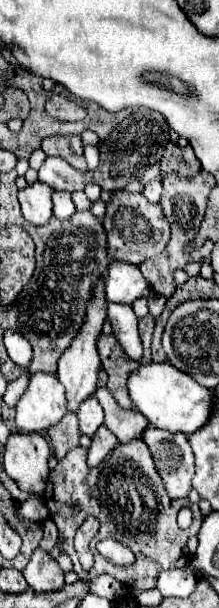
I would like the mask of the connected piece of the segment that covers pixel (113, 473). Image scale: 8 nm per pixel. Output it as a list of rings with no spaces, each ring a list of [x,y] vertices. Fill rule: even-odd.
[[[136,440],[130,444],[118,444],[98,466],[96,470],[86,464],[86,454],[88,450],[76,448],[70,450],[50,472],[48,480],[48,490],[44,492],[44,502],[46,508],[50,510],[50,518],[58,526],[58,540],[60,540],[60,550],[64,550],[72,562],[74,562],[74,572],[78,574],[80,580],[88,580],[100,574],[110,574],[118,582],[122,582],[128,588],[136,590],[150,590],[156,588],[158,572],[160,570],[172,570],[172,568],[184,568],[190,562],[190,552],[186,548],[186,540],[194,534],[198,534],[202,526],[200,518],[200,508],[192,504],[188,498],[184,500],[172,500],[168,498],[160,476],[154,468],[152,454],[146,446],[144,440]],[[78,502],[82,512],[74,514],[70,504]],[[188,506],[192,510],[192,524],[188,530],[178,528],[176,524],[176,514],[180,508]],[[86,516],[96,516],[100,520],[100,540],[114,538],[128,546],[134,556],[136,564],[130,568],[120,568],[110,562],[106,562],[100,554],[94,556],[94,566],[90,570],[84,570],[78,562],[76,550],[72,548],[72,540],[80,524],[84,522]]]

